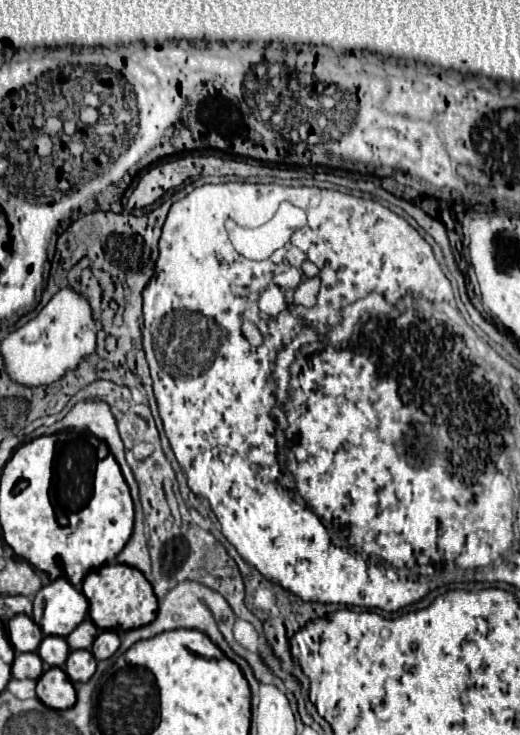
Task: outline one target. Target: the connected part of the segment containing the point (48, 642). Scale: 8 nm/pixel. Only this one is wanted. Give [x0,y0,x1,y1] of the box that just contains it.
[38,636,70,666]

